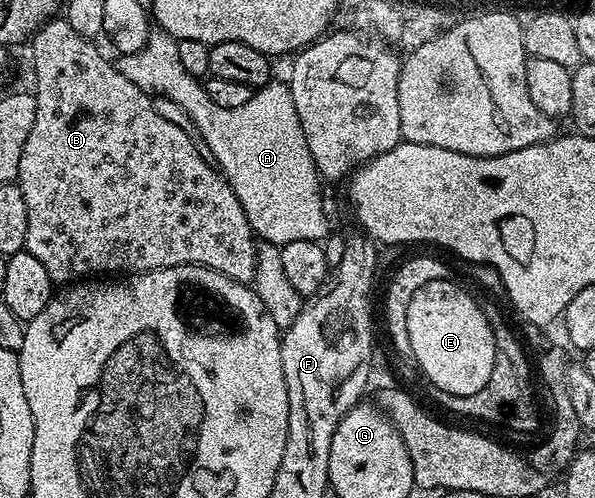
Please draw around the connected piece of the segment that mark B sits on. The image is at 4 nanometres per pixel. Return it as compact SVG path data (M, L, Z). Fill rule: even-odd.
M55 16L43 23L29 43L30 58L34 61L32 93L36 100L36 124L32 124L28 140L24 140L24 152L20 152L20 168L16 179L24 196L24 204L28 204L25 250L36 256L40 264L44 264L44 272L48 272L54 284L70 284L83 276L129 276L173 266L206 266L237 282L253 283L259 243L253 228L248 224L244 208L240 208L240 200L236 200L236 192L232 192L226 179L207 159L198 155L196 142L188 140L186 133L176 128L172 120L164 120L164 116L156 113L154 98L136 88L136 84L127 80L117 65L113 61L109 62L94 45L91 39L80 36L80 32L76 32L76 28L72 28L72 24L68 24L62 16Z

